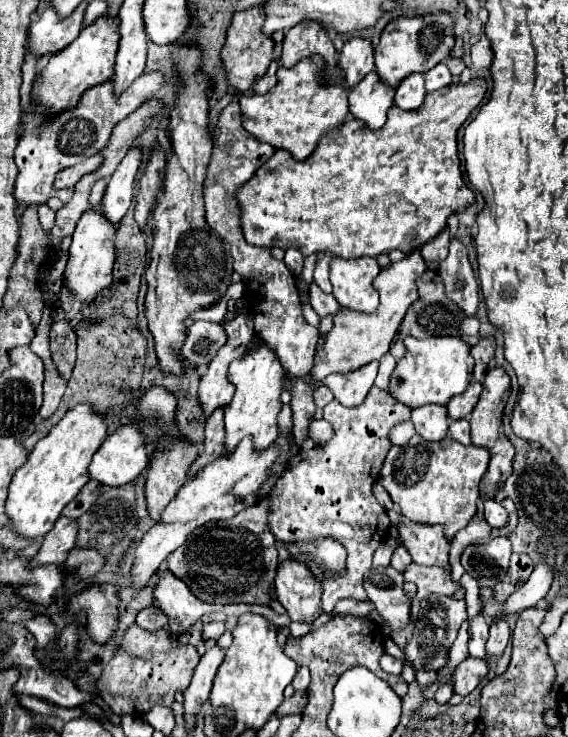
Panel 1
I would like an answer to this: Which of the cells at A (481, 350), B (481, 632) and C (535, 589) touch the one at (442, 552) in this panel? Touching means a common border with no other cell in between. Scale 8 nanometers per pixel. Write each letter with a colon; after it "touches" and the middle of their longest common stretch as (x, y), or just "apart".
A: apart
B: apart
C: apart

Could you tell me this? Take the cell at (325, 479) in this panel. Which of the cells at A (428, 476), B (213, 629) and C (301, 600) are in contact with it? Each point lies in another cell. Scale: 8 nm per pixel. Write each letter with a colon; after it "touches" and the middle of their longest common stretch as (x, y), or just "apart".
A: touches (382, 463)
B: apart
C: touches (320, 596)

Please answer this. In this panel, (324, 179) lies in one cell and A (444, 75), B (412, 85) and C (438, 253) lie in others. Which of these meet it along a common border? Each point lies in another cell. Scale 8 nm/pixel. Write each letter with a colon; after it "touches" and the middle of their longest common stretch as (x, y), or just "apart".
A: touches (441, 88)
B: touches (411, 109)
C: touches (432, 238)

